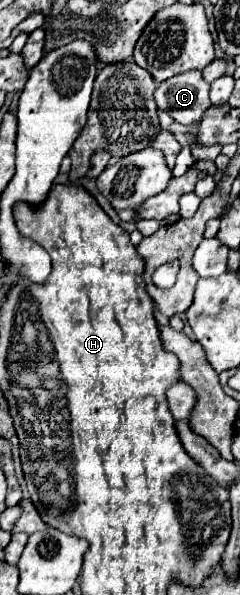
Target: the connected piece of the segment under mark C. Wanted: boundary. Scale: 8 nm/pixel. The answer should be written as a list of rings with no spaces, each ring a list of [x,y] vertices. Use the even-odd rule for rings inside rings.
[[[180,72],[172,80],[164,80],[156,88],[158,110],[170,114],[180,124],[196,124],[210,108],[210,84],[204,80],[202,72]]]

